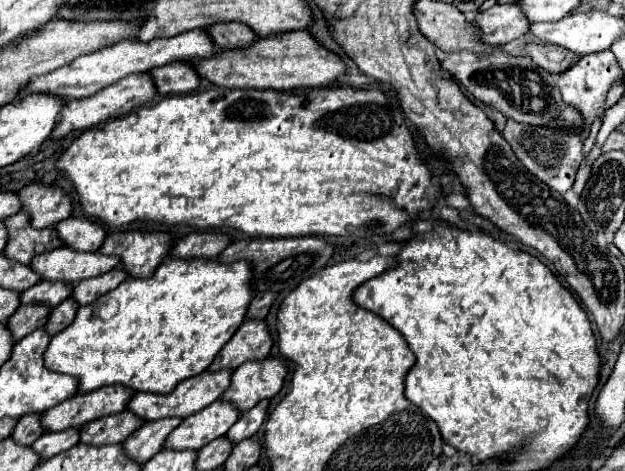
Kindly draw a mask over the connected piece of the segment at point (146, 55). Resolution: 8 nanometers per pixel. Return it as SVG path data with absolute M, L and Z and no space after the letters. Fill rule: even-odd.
M194 28L188 32L182 32L174 38L158 38L152 42L132 42L132 40L120 40L118 44L110 44L98 52L80 56L74 60L74 64L66 64L58 68L56 72L50 72L48 76L34 76L26 84L26 90L18 94L18 98L34 94L34 92L46 92L52 96L60 96L66 100L78 100L96 94L98 90L122 80L128 74L138 74L138 72L148 72L150 68L158 68L160 64L170 64L176 62L184 56L212 56L216 52L216 46L206 40L206 30Z

